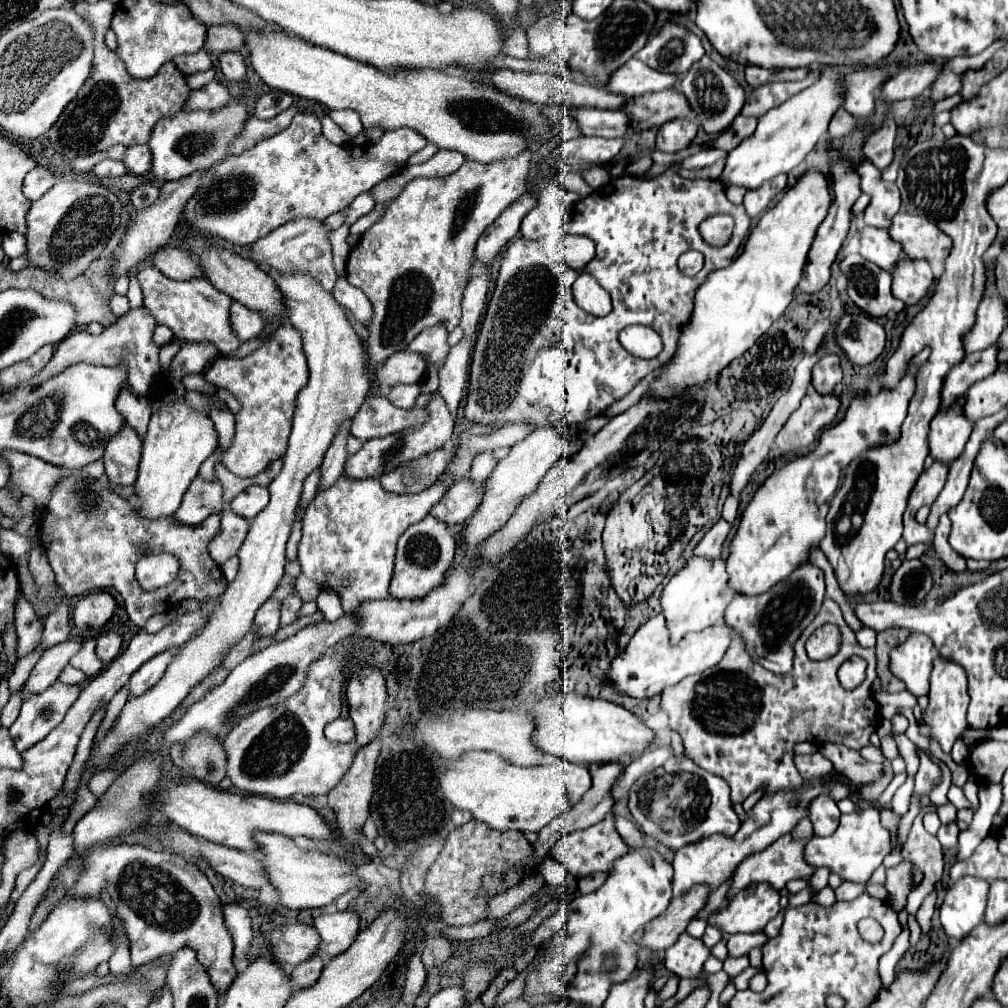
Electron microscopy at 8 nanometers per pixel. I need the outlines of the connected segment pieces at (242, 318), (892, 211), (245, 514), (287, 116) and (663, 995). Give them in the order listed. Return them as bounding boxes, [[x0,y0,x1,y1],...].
[[230,302,264,342],[860,160,900,228],[230,484,270,520],[230,106,298,154],[656,974,680,1006]]

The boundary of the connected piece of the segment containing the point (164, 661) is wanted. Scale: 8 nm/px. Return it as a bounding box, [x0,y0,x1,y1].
[128,648,178,696]

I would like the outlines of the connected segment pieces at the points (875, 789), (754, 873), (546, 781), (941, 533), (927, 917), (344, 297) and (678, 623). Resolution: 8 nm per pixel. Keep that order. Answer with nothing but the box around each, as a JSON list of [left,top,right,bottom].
[[860,760,894,800],[728,834,816,896],[438,752,592,832],[934,516,966,572],[916,889,937,938],[332,276,372,324],[662,558,736,644]]

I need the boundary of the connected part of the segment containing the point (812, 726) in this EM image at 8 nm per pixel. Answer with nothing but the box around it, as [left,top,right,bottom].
[662,598,880,802]

